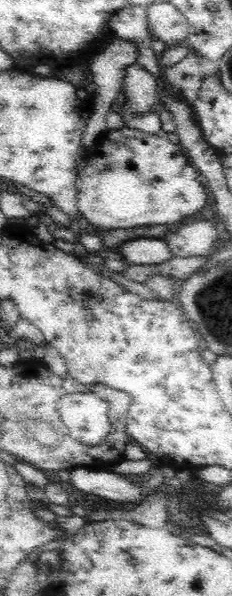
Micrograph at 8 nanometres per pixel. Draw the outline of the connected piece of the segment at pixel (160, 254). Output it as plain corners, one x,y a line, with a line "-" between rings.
141,237
127,240
125,245
117,248
129,265
155,265
174,256
167,242
163,241
161,237

